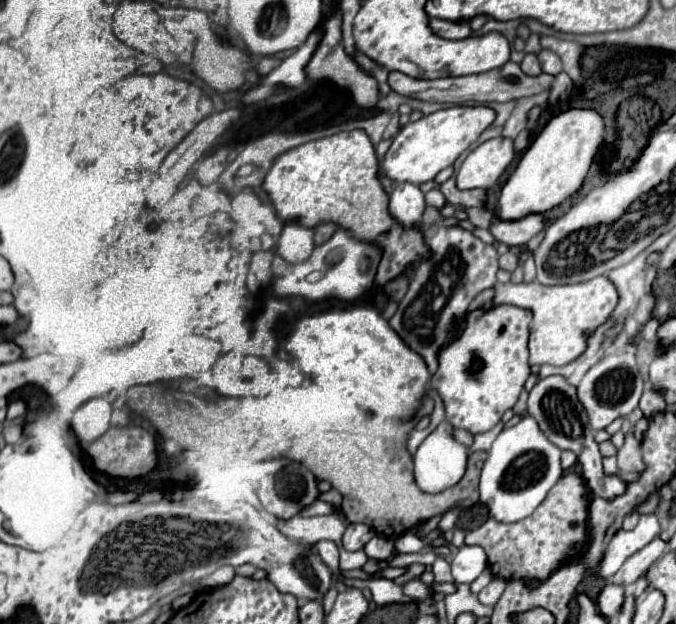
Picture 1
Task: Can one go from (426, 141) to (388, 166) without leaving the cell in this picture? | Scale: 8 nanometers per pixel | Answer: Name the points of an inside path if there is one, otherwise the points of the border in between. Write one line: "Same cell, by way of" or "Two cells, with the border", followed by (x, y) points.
Same cell, by way of (407, 157)

